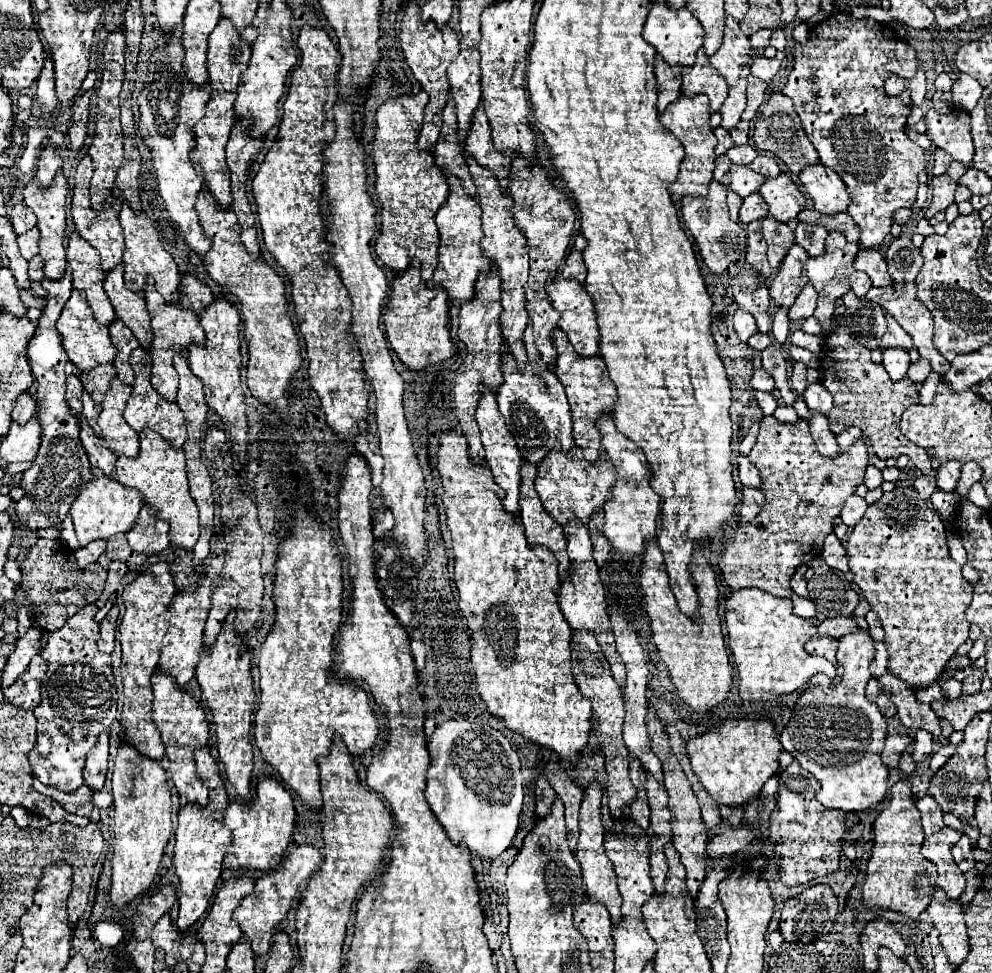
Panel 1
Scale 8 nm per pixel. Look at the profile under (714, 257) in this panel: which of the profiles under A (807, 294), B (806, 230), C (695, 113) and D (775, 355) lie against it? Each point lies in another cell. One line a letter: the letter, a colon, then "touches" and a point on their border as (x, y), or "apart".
A: apart
B: apart
C: touches (699, 196)
D: apart

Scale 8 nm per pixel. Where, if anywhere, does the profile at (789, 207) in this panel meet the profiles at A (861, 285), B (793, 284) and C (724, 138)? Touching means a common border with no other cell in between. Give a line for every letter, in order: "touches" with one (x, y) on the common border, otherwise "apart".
A: apart
B: apart
C: apart

